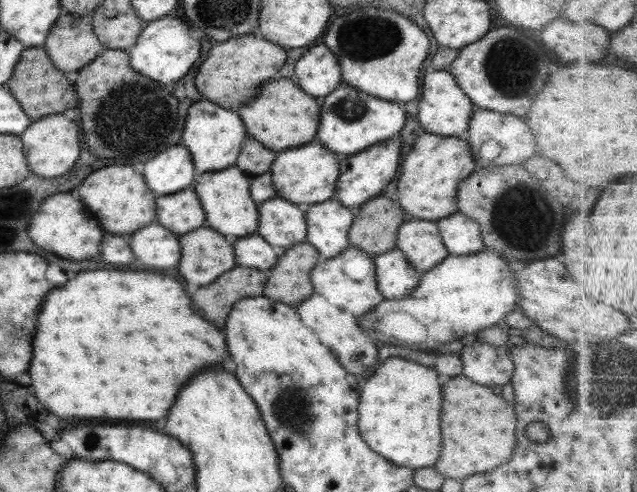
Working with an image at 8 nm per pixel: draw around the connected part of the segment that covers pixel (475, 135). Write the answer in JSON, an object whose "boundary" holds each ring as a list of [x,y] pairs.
{"boundary":[[[475,108],[470,113],[466,131],[470,153],[473,153],[473,159],[475,161],[479,161],[479,148],[486,141],[495,141],[495,144],[501,148],[501,152],[493,161],[489,164],[481,162],[481,165],[497,167],[527,165],[523,161],[525,159],[531,159],[531,155],[535,151],[535,145],[533,145],[535,141],[533,141],[533,135],[529,133],[529,127],[519,117],[514,115],[505,115]]]}

